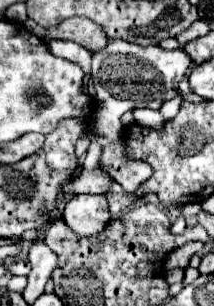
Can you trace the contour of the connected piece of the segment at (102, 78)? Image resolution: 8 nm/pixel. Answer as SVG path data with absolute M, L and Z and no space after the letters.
M108 39L106 47L92 53L92 81L96 89L96 109L90 121L90 141L102 147L100 167L106 171L112 181L116 181L124 191L136 191L148 177L150 167L140 161L124 157L122 141L122 123L120 117L126 111L148 107L160 109L160 105L178 95L178 81L186 75L192 59L182 51L182 47L168 51L160 45L142 47L136 43L126 43L122 39Z

